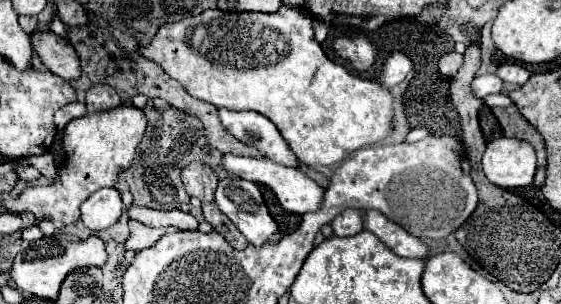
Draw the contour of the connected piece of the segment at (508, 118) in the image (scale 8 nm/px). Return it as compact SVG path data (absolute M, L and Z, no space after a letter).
M507 106L507 108L491 108L491 112L495 114L501 130L505 136L509 138L519 138L519 140L527 140L537 154L537 170L545 170L545 144L543 138L533 130L531 124L527 124L527 120L519 114L517 106Z

